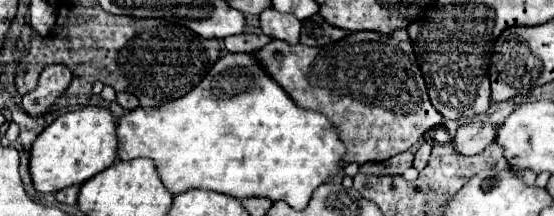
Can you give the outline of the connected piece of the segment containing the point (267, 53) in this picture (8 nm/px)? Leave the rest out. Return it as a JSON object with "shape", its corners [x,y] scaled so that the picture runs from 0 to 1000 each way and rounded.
{"shape":[[[666,139],[634,148],[619,185],[608,185],[583,222],[493,185],[464,231],[464,269],[482,306],[482,333],[493,352],[493,370],[500,370],[522,426],[536,491],[572,509],[587,528],[601,574],[608,574],[612,630],[626,667],[623,750],[695,750],[706,722],[738,694],[771,602],[792,583],[800,556],[800,537],[782,500],[774,463],[774,426],[742,213],[742,176],[731,139],[717,139],[709,167]]]}

